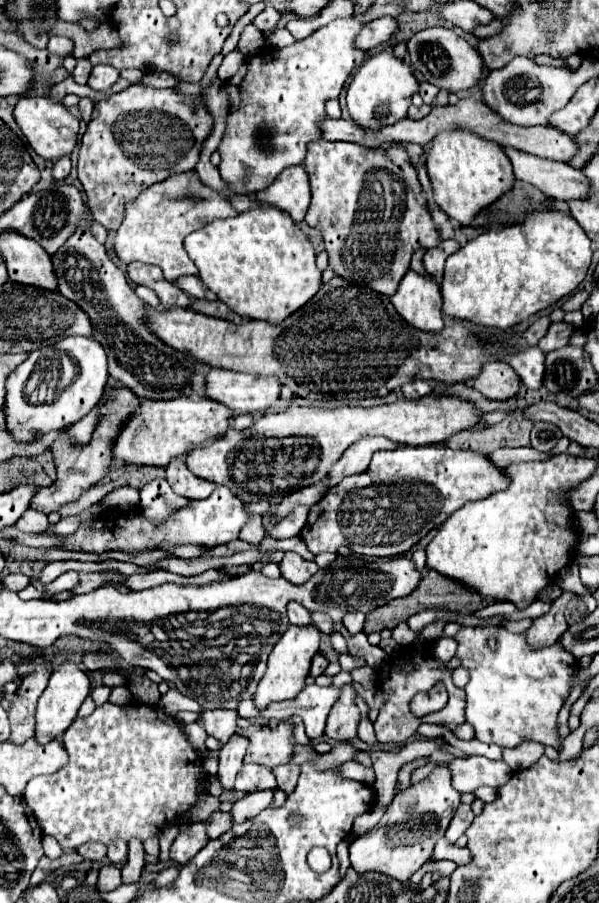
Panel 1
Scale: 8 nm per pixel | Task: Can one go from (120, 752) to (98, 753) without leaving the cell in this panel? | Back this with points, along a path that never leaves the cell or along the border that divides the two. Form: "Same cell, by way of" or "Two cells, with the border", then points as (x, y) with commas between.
Same cell, by way of (109, 751)

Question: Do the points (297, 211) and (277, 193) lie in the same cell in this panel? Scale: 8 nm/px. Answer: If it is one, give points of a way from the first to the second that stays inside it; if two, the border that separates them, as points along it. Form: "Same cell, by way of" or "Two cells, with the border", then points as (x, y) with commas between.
Same cell, by way of (288, 201)

